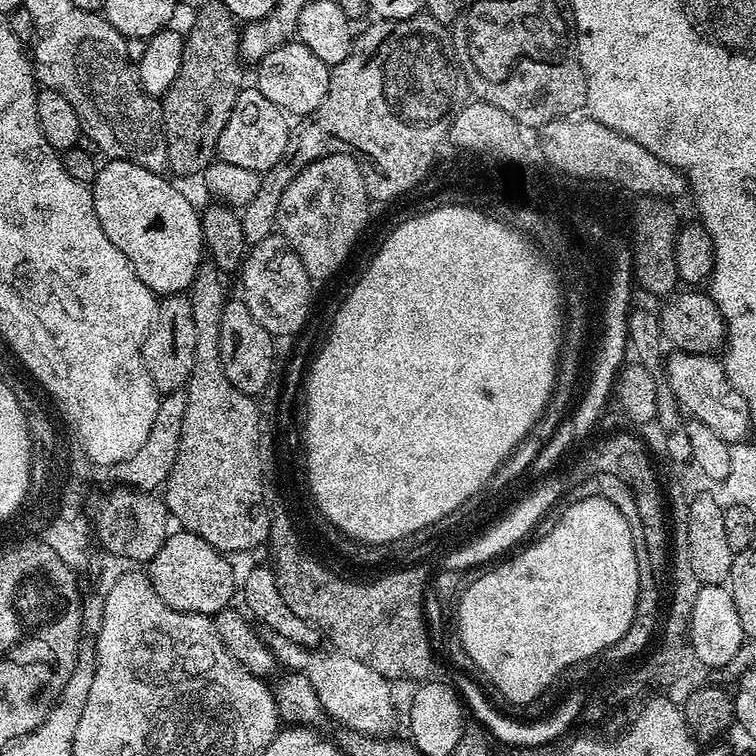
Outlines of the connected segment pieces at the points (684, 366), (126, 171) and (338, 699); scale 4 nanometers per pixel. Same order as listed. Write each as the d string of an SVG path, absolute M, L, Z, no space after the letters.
M673 351L667 357L666 367L670 387L680 403L683 411L698 422L710 426L718 437L725 440L727 445L736 444L749 439L748 431L752 428L754 413L746 406L746 398L724 373L724 365L715 355L694 354L693 352Z
M109 159L91 184L94 210L106 238L130 258L134 274L157 297L187 293L206 252L201 213L161 173L151 172L129 160Z
M265 631L264 643L274 654L277 663L285 669L299 672L314 686L320 705L329 717L333 716L345 729L361 732L367 736L391 737L396 728L396 704L392 701L393 685L384 679L377 679L372 672L358 662L358 658L350 658L345 652L337 650L313 650L301 644L290 642L290 638L282 638L282 634Z

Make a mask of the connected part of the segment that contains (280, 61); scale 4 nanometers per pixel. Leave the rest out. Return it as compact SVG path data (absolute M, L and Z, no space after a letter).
M289 42L278 46L278 50L270 50L255 65L256 80L254 87L274 106L283 108L285 113L291 114L296 118L311 116L321 102L326 98L328 87L330 86L330 66L310 50L310 46L299 42Z

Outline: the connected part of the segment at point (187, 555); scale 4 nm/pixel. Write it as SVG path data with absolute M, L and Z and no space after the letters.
M183 530L173 531L161 549L146 564L146 575L153 590L170 606L179 612L197 612L203 616L215 617L217 612L233 603L232 595L238 592L238 576L234 573L233 561L219 552L210 542L198 534Z

